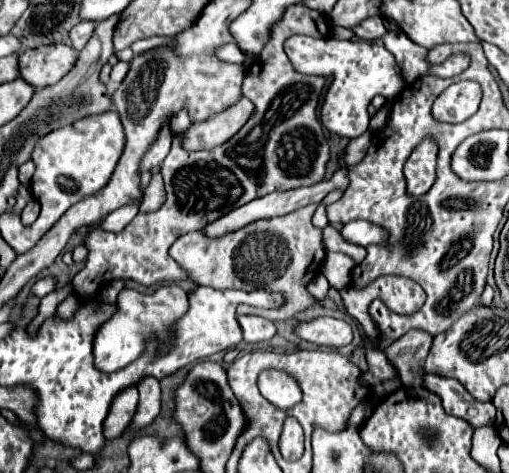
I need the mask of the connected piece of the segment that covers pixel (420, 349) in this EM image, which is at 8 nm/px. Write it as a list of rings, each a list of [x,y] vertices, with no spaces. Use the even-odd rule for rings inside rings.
[[[411,331],[385,347],[385,355],[397,367],[403,385],[419,387],[419,377],[415,377],[413,373],[419,373],[419,365],[423,365],[431,343],[433,337],[429,333]]]

